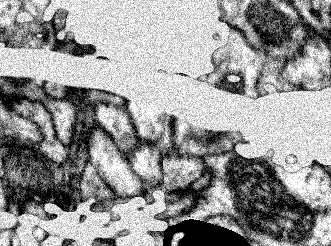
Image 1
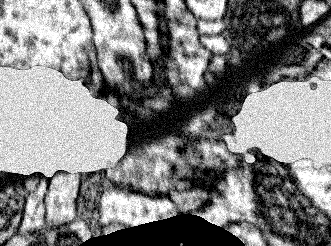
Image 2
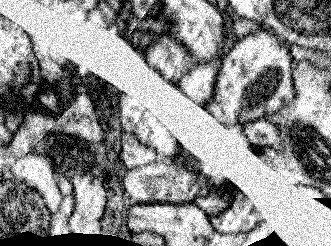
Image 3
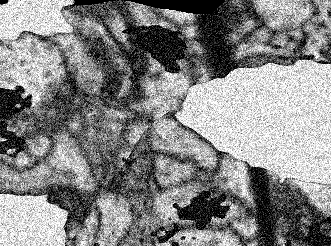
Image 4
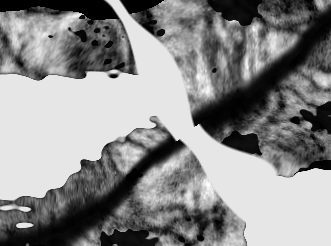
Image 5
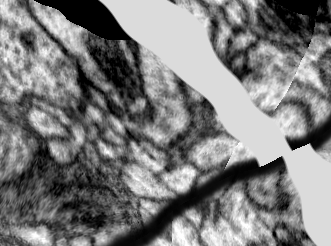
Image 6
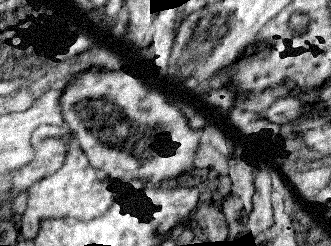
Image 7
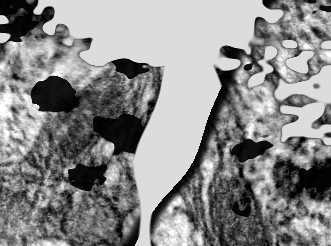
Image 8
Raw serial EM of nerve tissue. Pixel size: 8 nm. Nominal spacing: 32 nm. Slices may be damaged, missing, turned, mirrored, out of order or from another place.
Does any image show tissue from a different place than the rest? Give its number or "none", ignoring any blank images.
8

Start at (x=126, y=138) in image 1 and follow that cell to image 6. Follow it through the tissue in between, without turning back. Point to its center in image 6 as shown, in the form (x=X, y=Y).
(x=156, y=162)

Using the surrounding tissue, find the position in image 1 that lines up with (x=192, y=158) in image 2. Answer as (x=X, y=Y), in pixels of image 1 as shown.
(x=175, y=176)

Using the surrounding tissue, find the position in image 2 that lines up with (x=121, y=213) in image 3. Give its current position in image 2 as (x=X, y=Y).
(x=95, y=197)

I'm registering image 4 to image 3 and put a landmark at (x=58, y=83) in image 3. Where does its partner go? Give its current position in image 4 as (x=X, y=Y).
(x=91, y=107)

